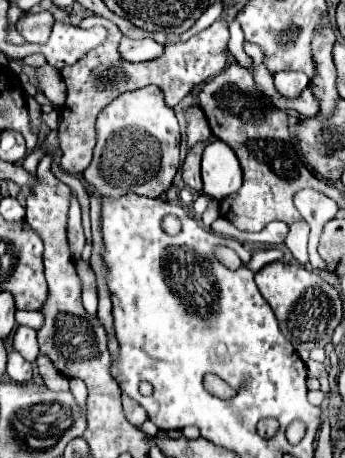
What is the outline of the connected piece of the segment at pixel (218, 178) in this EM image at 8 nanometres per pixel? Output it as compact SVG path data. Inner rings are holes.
M215 141L205 147L201 177L203 191L213 199L225 199L241 187L241 167L227 143Z

